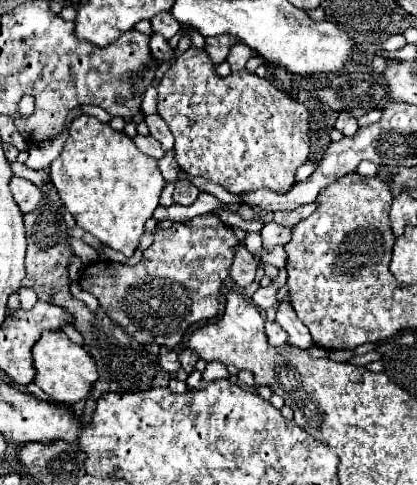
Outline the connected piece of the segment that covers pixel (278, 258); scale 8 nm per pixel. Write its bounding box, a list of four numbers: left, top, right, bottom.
[261,247,287,269]

